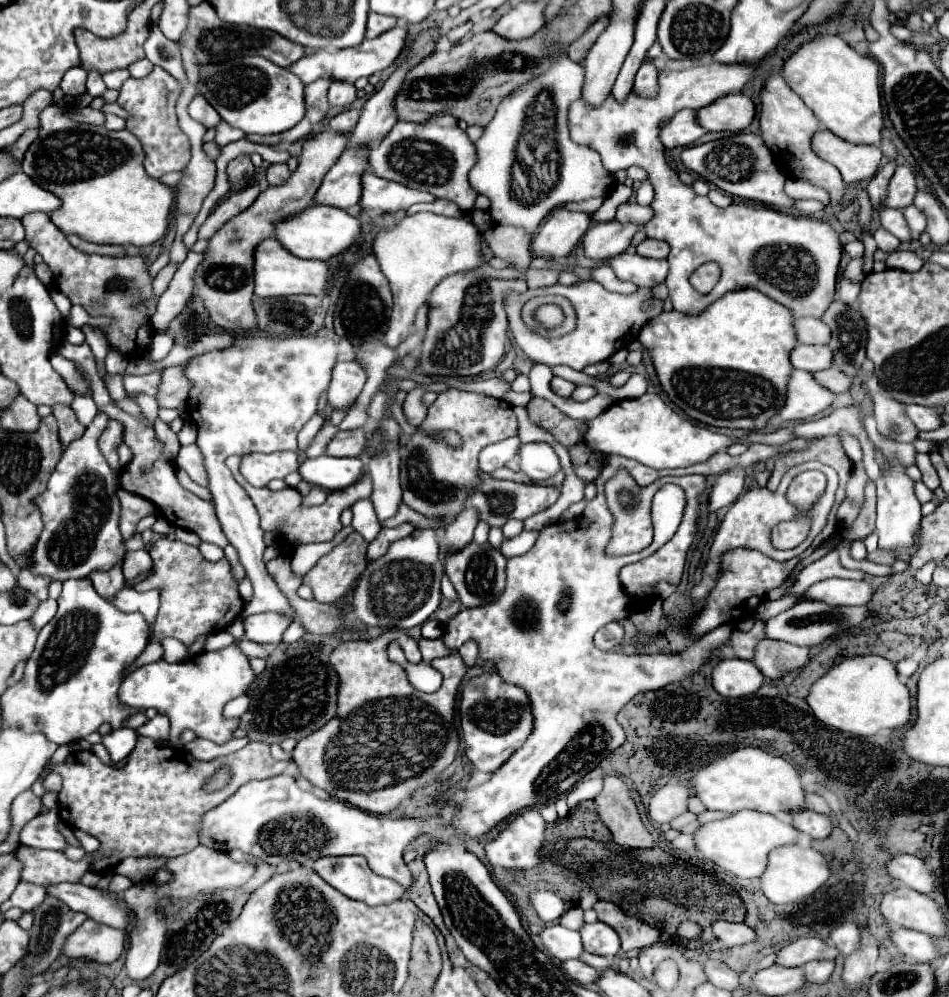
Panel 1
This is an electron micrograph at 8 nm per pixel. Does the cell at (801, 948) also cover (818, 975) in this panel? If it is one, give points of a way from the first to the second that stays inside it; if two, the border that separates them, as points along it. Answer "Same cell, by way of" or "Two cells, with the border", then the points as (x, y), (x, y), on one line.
Two cells, with the border (803, 968), (804, 965), (808, 963), (808, 961), (822, 959), (833, 959), (837, 961)

